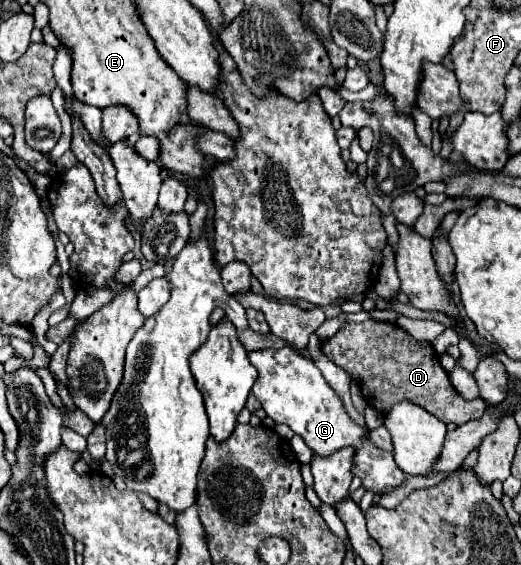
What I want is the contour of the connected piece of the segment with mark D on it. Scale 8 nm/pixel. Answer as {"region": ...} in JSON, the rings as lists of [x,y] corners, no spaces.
{"region":[[[370,319],[358,327],[354,321],[346,321],[334,337],[320,343],[320,351],[340,369],[344,369],[360,387],[362,397],[380,415],[386,415],[396,403],[412,401],[444,423],[462,425],[464,421],[478,419],[484,413],[484,399],[476,397],[466,401],[452,387],[448,373],[436,359],[436,351],[426,341],[416,341],[398,325]]]}

